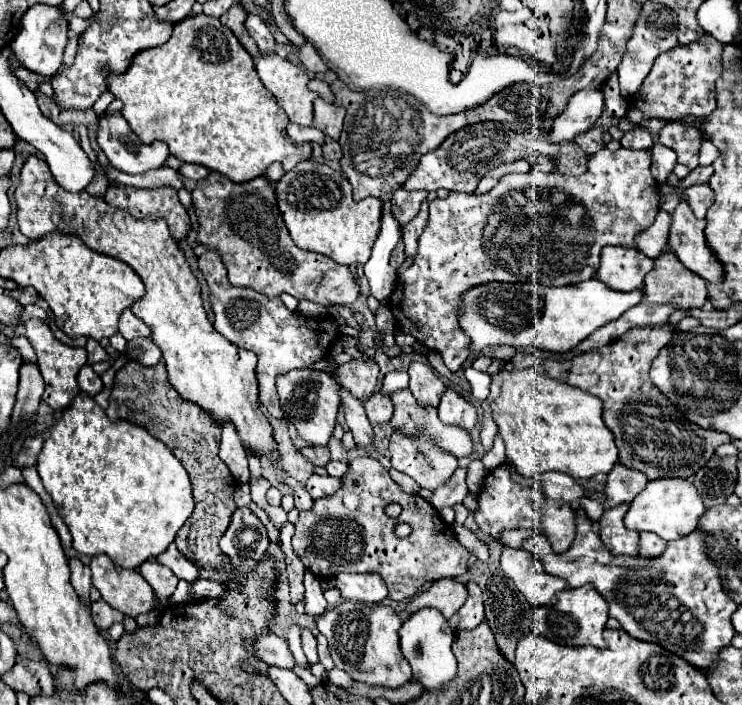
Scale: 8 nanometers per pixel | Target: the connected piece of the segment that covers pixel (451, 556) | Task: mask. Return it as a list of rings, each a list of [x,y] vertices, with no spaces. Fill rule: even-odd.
[[[368,455],[350,461],[348,473],[342,477],[342,489],[336,495],[316,499],[312,509],[300,511],[292,547],[302,563],[314,575],[324,579],[342,571],[380,573],[388,585],[388,597],[394,601],[414,597],[424,583],[464,575],[470,557],[470,553],[456,541],[452,527],[438,519],[438,511],[422,497],[406,495],[390,479],[388,471]],[[388,503],[402,505],[398,519],[390,519],[384,513]],[[396,523],[410,523],[412,533],[406,539],[398,539],[394,535]]]

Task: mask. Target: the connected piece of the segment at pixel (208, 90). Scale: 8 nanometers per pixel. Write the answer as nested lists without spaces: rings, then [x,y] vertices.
[[[204,13],[178,21],[164,45],[136,53],[128,71],[108,75],[108,91],[124,103],[120,113],[142,143],[164,141],[180,161],[204,165],[236,183],[262,175],[274,161],[284,163],[284,171],[290,171],[300,161],[312,157],[310,145],[306,145],[306,151],[300,151],[288,137],[288,115],[264,83],[260,83],[252,57],[220,19]]]

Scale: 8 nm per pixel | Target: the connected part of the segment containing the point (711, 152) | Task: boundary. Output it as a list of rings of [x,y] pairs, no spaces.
[[[704,141],[700,145],[700,165],[712,165],[716,157],[718,157],[718,149],[710,141]]]

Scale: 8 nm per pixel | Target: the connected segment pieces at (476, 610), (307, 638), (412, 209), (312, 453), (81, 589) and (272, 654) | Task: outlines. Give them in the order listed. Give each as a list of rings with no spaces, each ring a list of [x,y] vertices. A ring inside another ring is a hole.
[[[470,581],[466,585],[466,589],[468,589],[466,603],[450,619],[450,625],[452,625],[454,631],[472,629],[472,627],[478,627],[484,621],[484,603],[482,603],[482,591],[480,591],[480,587],[474,581]]]
[[[308,629],[302,631],[302,649],[304,649],[304,653],[306,653],[310,665],[318,661],[318,653],[316,653],[316,637],[314,637]]]
[[[402,187],[394,191],[392,195],[392,211],[396,211],[396,217],[400,219],[400,225],[406,225],[416,217],[420,211],[422,201],[426,199],[426,191],[404,191]]]
[[[308,445],[308,447],[302,447],[300,453],[316,467],[326,467],[326,463],[330,461],[330,453],[326,447],[314,447],[314,445]]]
[[[70,559],[70,569],[72,569],[72,577],[70,577],[72,587],[76,589],[80,599],[86,605],[90,605],[92,603],[90,601],[90,587],[92,587],[92,583],[90,583],[90,567],[80,563],[80,559]]]
[[[274,633],[262,635],[262,639],[258,639],[258,641],[248,641],[246,647],[248,647],[248,651],[258,655],[268,665],[276,665],[282,669],[292,669],[296,665],[294,655],[288,647],[288,641]]]

